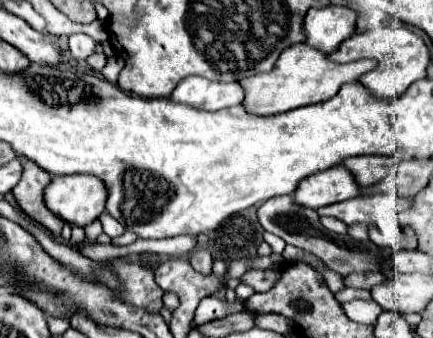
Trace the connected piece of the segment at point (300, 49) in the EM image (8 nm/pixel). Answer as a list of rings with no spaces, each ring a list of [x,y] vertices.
[[[294,44],[286,48],[274,68],[266,74],[256,74],[246,80],[240,80],[244,90],[242,106],[250,114],[272,116],[282,114],[286,110],[294,110],[298,106],[310,106],[324,100],[330,100],[346,82],[356,82],[362,74],[370,72],[376,66],[374,60],[358,60],[350,64],[334,64],[320,50],[310,48],[308,44]]]

